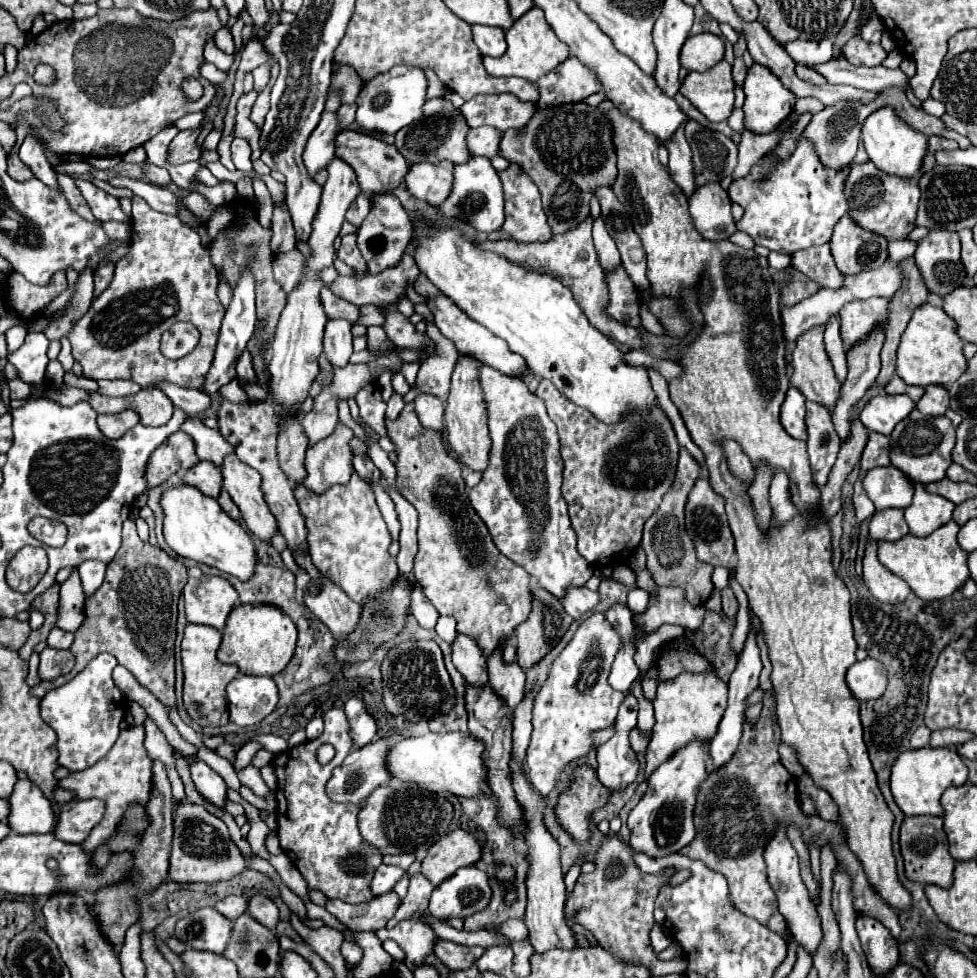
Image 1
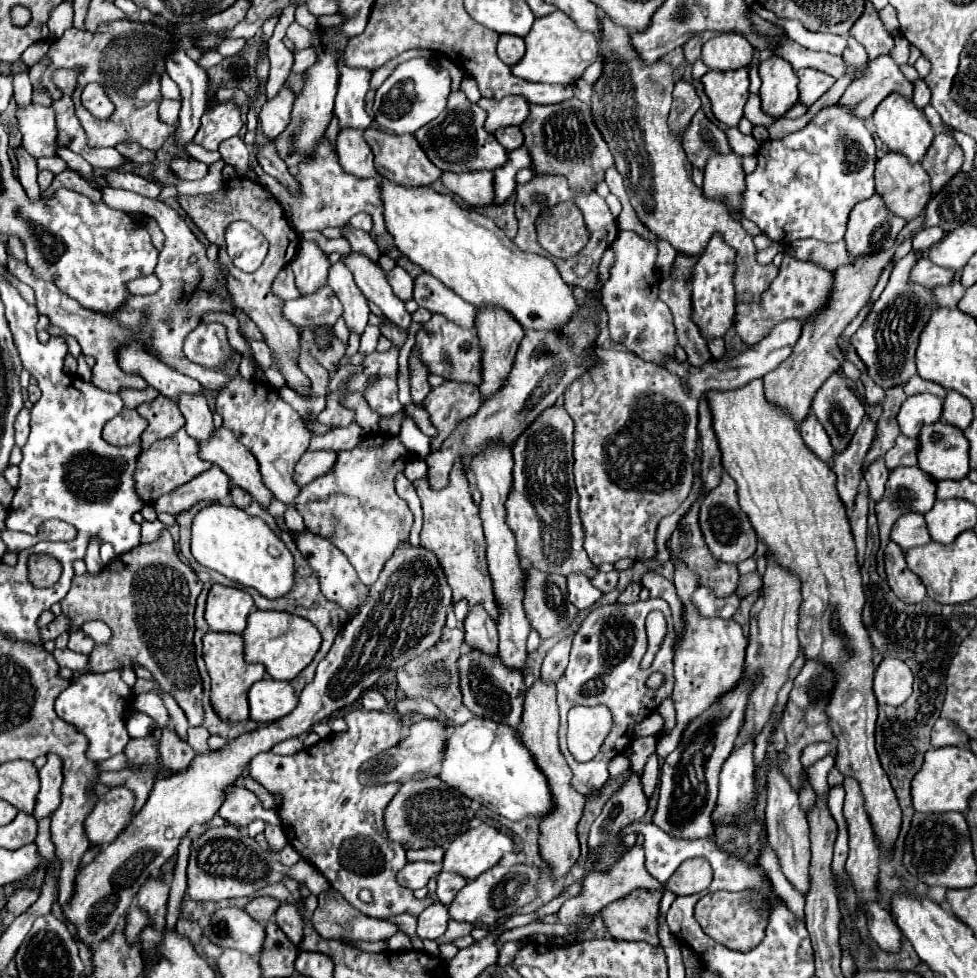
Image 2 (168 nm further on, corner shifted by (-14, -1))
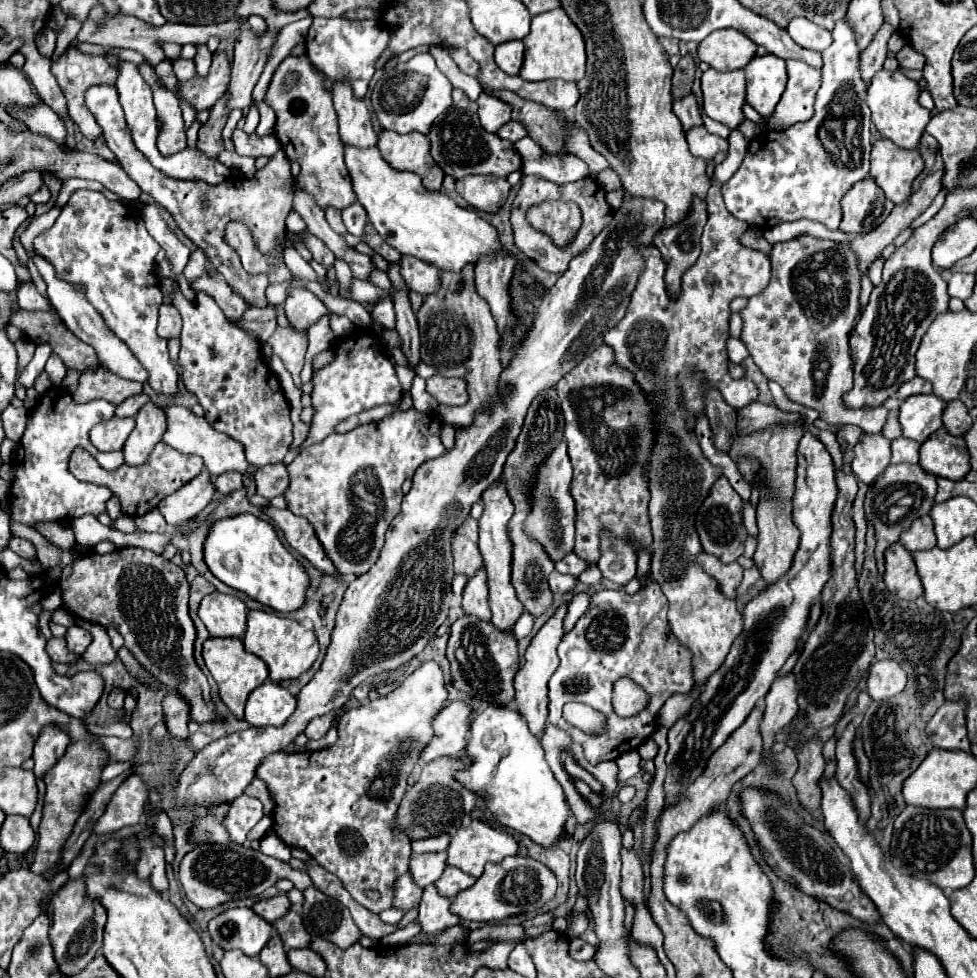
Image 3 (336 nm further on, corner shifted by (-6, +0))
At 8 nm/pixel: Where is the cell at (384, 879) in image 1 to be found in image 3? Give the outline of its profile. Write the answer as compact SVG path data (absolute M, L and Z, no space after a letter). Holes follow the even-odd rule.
M429 852L413 856L409 868L413 872L413 880L417 882L417 886L425 888L437 882L443 870L447 868L447 852Z

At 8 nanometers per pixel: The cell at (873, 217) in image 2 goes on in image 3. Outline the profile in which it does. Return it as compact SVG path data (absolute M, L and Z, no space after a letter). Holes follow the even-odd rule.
M863 178L841 200L843 220L839 228L847 234L865 234L879 226L893 206L895 204L883 196L883 190L875 184L875 180Z

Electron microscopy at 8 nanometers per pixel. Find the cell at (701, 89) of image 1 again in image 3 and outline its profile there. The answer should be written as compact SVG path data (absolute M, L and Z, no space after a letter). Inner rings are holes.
M709 68L701 76L701 88L703 112L721 124L727 124L731 130L739 128L739 124L745 120L745 72L733 70L723 74Z

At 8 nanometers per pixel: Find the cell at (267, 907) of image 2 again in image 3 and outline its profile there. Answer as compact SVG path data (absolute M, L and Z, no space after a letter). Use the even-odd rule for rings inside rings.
M279 894L275 898L267 898L267 900L259 900L253 904L253 910L263 916L267 922L275 922L279 918L283 918L289 910L291 910L291 902L287 898L287 894Z

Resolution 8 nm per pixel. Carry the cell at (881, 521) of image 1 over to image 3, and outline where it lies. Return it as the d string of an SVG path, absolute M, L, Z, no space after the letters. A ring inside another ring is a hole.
M931 516L917 518L913 522L913 526L901 534L899 542L905 548L909 548L911 552L933 548L937 544L937 538L935 538L935 532L933 532L933 520L931 520Z

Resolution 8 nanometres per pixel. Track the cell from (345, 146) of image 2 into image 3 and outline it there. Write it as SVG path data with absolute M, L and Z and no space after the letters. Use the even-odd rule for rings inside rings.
M333 84L333 104L339 116L339 134L343 144L369 148L377 144L377 132L363 98L351 92L351 84Z

